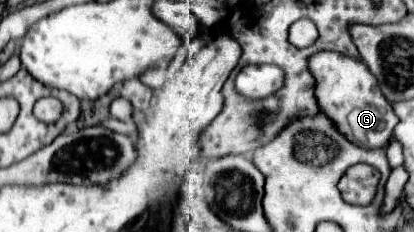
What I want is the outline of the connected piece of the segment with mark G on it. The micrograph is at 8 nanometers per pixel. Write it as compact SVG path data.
M319 51L307 59L309 71L315 77L315 97L323 113L335 121L341 133L349 141L361 147L385 147L397 125L397 115L391 103L379 91L377 79L369 73L367 65L359 57L349 57L337 51Z

